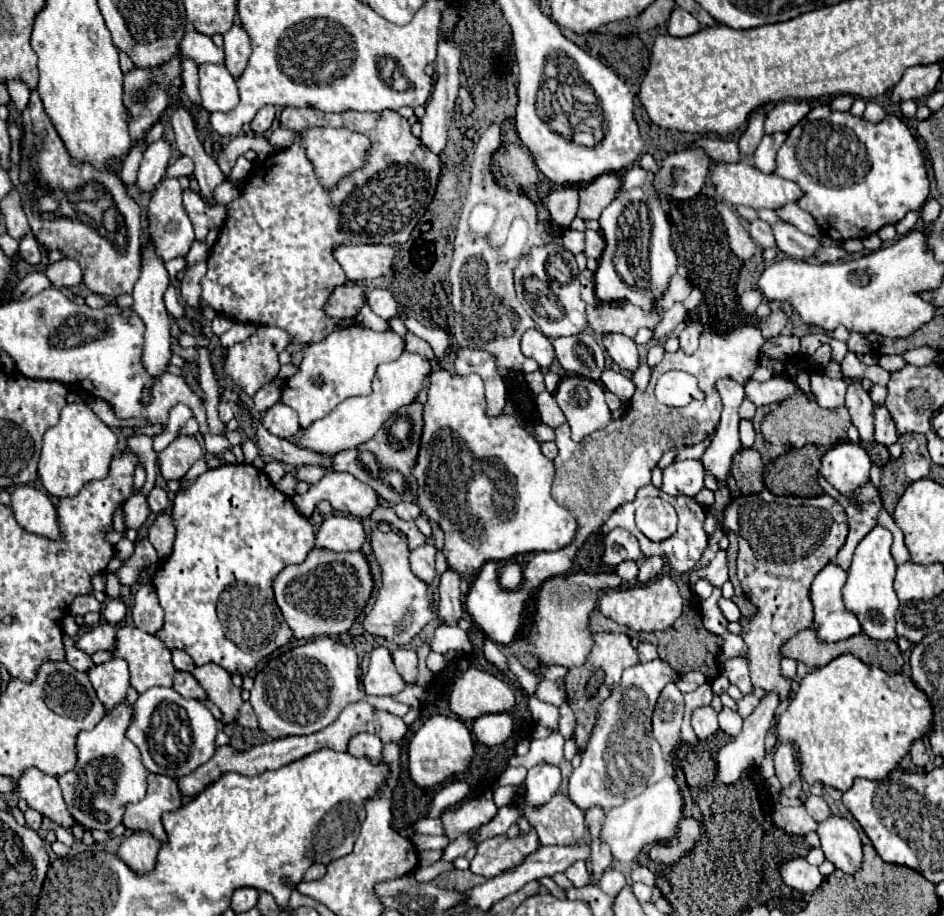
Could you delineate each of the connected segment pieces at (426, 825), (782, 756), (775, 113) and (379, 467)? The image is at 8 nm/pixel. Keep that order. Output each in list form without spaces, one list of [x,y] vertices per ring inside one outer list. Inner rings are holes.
[[[422,818],[415,823],[413,831],[415,833],[425,833],[425,835],[439,835],[439,833],[443,833],[441,820],[440,818]]]
[[[777,745],[775,751],[775,775],[783,787],[789,787],[797,779],[793,751],[789,745]]]
[[[783,101],[777,103],[775,109],[771,109],[771,113],[767,115],[764,124],[765,134],[787,133],[789,129],[793,129],[807,113],[811,111],[807,101]]]
[[[415,399],[413,403],[403,405],[393,417],[389,417],[389,429],[381,427],[369,441],[331,457],[331,467],[305,465],[295,473],[301,481],[317,483],[325,473],[345,471],[355,475],[359,481],[371,485],[391,507],[395,507],[399,501],[417,503],[417,479],[413,477],[413,465],[417,463],[421,429],[423,429],[423,403]]]

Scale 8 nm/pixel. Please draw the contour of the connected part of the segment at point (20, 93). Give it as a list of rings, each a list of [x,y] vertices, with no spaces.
[[[9,81],[7,85],[9,89],[9,97],[11,97],[11,107],[15,113],[21,113],[25,109],[25,105],[29,103],[29,87],[21,81]]]

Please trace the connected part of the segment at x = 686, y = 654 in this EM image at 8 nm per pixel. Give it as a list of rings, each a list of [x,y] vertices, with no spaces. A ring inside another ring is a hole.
[[[595,609],[590,615],[589,627],[592,632],[619,632],[629,635],[631,639],[637,639],[637,641],[649,641],[657,647],[659,651],[659,659],[667,661],[671,665],[671,669],[679,675],[685,675],[689,671],[701,671],[705,677],[707,677],[707,683],[711,683],[715,677],[719,677],[719,663],[717,663],[717,657],[721,653],[721,645],[723,645],[723,639],[709,633],[703,625],[701,625],[701,619],[697,617],[697,611],[689,613],[689,611],[683,611],[683,615],[665,631],[657,631],[657,633],[635,633],[635,631],[629,629],[624,625],[617,625],[609,619],[605,619],[599,609]]]

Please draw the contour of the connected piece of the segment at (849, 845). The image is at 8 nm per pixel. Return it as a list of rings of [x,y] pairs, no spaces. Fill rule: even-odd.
[[[829,815],[819,823],[817,835],[821,837],[821,849],[825,857],[845,873],[857,873],[863,861],[861,839],[857,829],[841,815]]]

